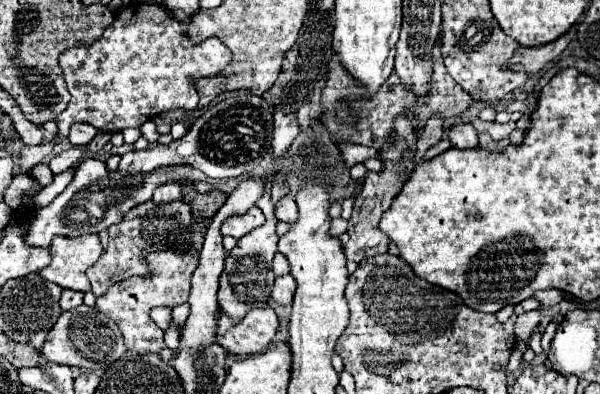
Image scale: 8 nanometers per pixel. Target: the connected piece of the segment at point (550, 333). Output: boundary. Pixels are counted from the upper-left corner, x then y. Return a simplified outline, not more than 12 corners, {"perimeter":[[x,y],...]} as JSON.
{"perimeter":[[563,319],[550,322],[542,335],[544,353],[550,351],[550,343],[557,326]]}

